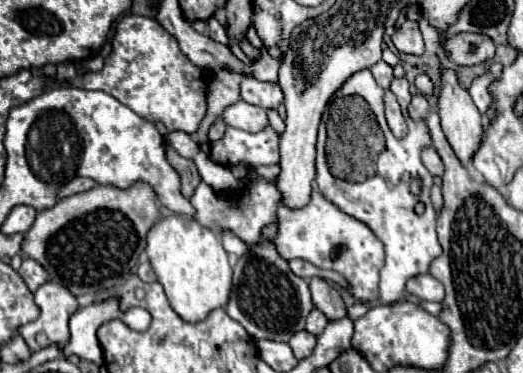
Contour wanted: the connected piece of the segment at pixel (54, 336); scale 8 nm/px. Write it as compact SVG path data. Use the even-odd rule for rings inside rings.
M46 282L34 292L34 302L40 308L40 316L30 324L20 326L18 334L26 340L32 352L54 342L62 342L64 346L70 338L68 318L78 308L76 298L64 286Z

